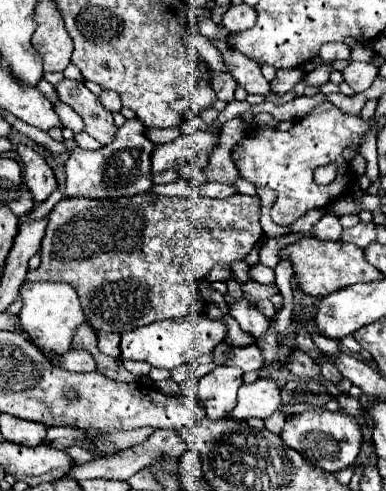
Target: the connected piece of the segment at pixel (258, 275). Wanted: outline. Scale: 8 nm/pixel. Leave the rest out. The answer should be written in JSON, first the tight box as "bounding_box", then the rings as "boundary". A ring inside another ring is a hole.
{"bounding_box":[249,264,275,284],"boundary":[[[255,264],[249,268],[249,278],[259,282],[259,284],[273,284],[275,282],[275,272],[273,268],[267,268],[263,264]]]}

